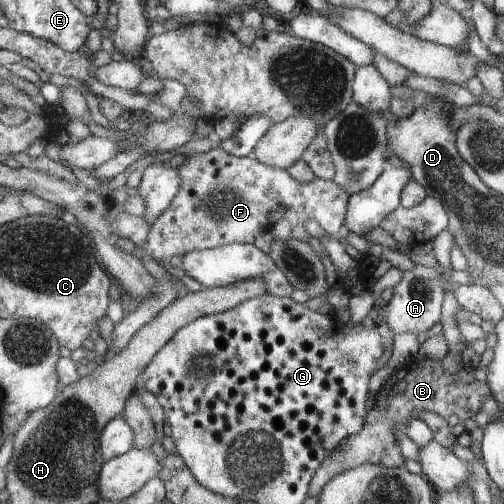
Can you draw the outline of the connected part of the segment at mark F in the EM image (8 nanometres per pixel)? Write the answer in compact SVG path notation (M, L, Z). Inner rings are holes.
M215 148L185 158L179 170L183 176L183 186L171 206L163 211L157 222L153 222L149 240L143 246L147 255L163 265L180 260L194 250L219 248L235 243L254 244L260 232L270 231L280 220L285 220L291 229L297 225L305 228L308 220L315 220L331 237L338 234L346 220L351 192L344 192L334 180L315 177L312 182L298 182L287 170L269 168L253 157L233 156Z

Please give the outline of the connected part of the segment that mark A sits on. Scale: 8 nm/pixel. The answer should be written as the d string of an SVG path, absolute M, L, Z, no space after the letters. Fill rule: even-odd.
M415 264L413 268L403 272L403 278L393 288L393 298L383 311L383 316L387 318L389 331L393 335L403 333L418 335L439 323L446 296L446 291L441 288L441 279L445 280L441 270L420 264Z

